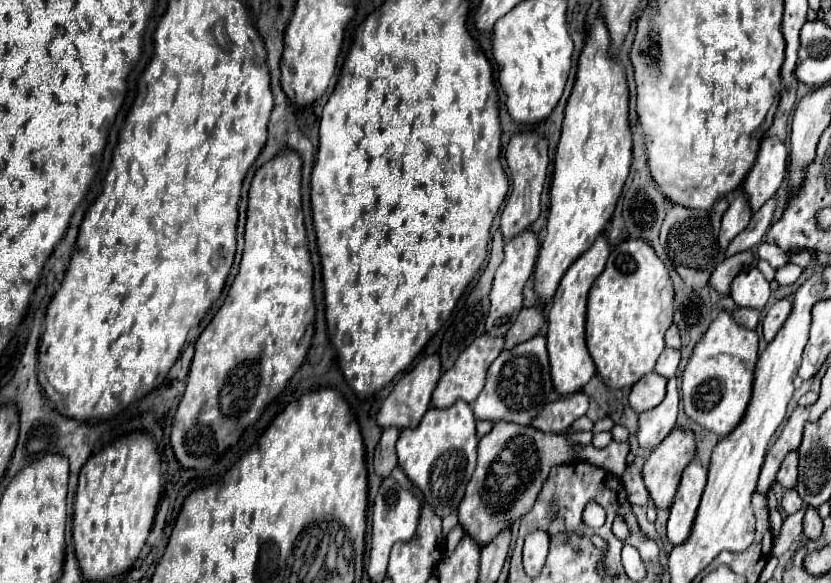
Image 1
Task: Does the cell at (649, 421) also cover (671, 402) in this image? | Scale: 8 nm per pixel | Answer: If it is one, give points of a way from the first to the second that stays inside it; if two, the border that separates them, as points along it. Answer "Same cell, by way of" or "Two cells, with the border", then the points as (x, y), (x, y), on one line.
Same cell, by way of (661, 413)

